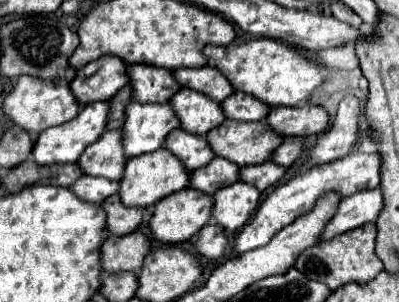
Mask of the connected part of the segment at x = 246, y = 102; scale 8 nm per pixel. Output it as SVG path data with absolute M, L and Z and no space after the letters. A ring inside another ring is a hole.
M234 92L230 94L230 98L222 100L222 112L228 120L238 120L238 122L254 122L254 120L262 120L268 114L268 106L258 102L256 98L250 98L248 94L242 92Z

